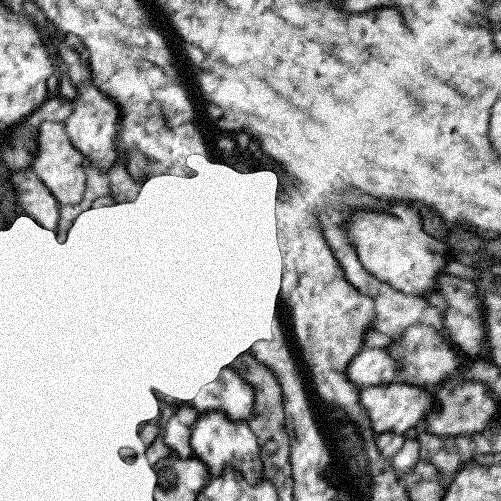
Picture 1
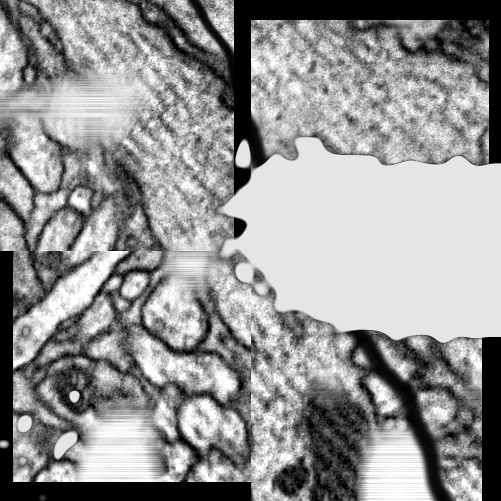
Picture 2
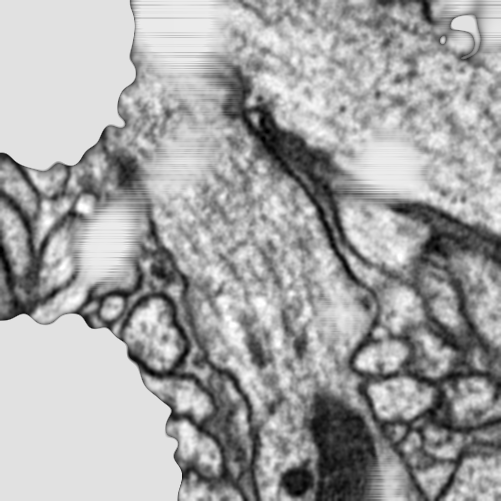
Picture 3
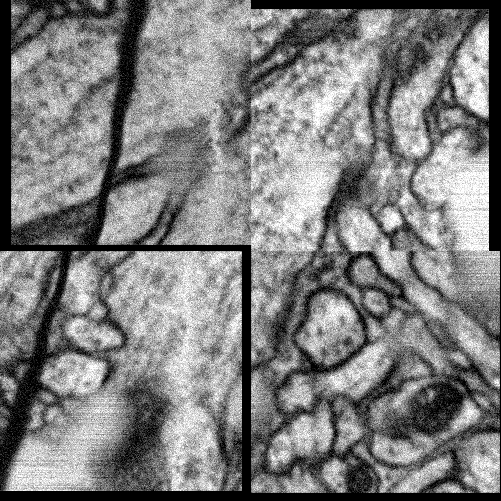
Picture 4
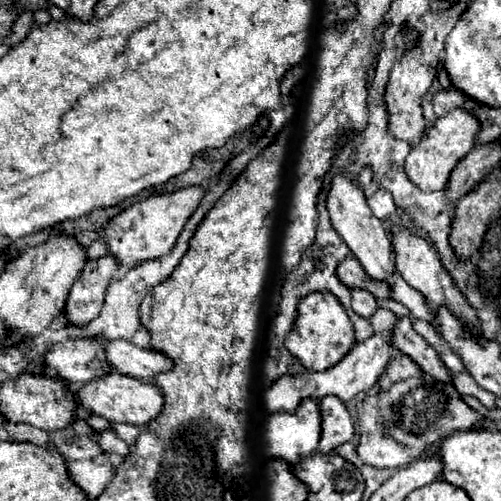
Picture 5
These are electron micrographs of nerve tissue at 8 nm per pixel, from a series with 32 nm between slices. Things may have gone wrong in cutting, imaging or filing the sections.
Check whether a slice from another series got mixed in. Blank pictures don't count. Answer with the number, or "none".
none

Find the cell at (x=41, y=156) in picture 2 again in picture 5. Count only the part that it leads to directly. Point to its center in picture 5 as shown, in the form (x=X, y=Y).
(x=430, y=162)

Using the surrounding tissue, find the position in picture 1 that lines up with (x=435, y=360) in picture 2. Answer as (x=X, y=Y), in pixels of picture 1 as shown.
(x=480, y=352)

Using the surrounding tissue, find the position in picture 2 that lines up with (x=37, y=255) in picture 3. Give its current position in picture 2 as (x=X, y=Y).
(x=30, y=250)

